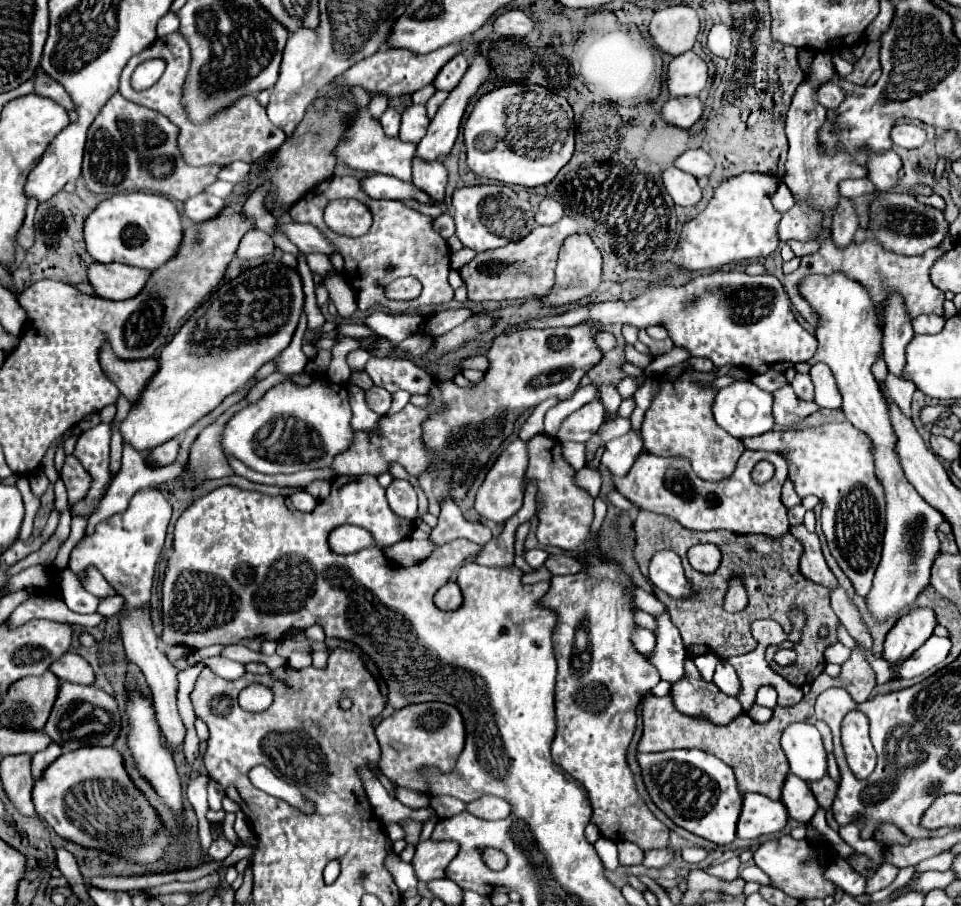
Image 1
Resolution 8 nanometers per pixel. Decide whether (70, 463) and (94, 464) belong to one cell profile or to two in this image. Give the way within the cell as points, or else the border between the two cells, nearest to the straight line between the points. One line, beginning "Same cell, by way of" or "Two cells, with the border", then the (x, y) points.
Two cells, with the border (69, 506), (84, 498), (84, 495), (90, 490), (92, 482), (90, 474), (83, 468), (83, 465), (77, 458), (72, 457), (72, 455)

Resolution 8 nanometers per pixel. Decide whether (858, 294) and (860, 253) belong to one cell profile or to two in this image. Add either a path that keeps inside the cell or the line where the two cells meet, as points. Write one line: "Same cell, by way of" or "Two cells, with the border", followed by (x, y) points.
Two cells, with the border (820, 273), (830, 274), (834, 271), (845, 271), (845, 274), (864, 283), (872, 294), (876, 307), (882, 313)

